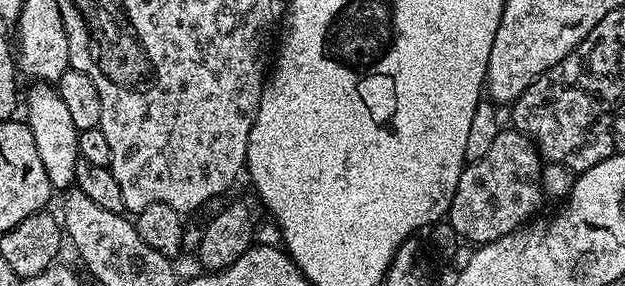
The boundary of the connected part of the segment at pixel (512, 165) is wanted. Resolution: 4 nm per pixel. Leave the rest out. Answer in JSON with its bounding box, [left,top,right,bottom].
[450,130,545,246]

